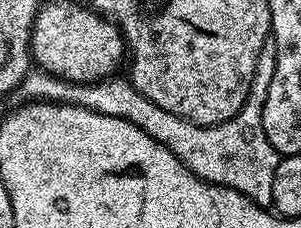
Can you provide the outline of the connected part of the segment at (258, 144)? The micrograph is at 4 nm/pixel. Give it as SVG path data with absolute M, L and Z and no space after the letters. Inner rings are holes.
M269 38L264 41L264 49L260 49L254 84L250 87L240 113L211 127L189 123L186 119L168 113L168 109L160 109L160 105L144 97L144 93L137 91L125 78L118 79L119 77L99 79L97 83L69 83L66 79L57 79L55 75L49 75L47 71L31 69L22 78L22 84L16 88L16 95L19 95L19 100L22 101L74 103L78 107L87 107L108 117L132 121L132 125L144 129L148 137L160 141L169 151L176 153L179 161L196 177L206 183L236 189L248 196L253 203L269 208L274 201L272 181L276 177L280 156L264 133L262 110L275 69L276 45L273 38Z

